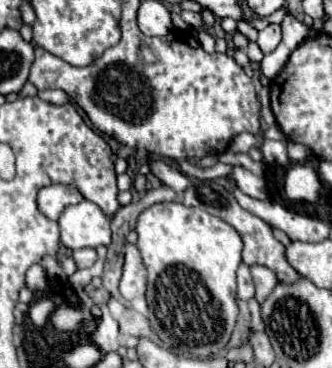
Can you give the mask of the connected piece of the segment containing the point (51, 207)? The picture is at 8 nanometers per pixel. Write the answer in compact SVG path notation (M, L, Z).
M49 185L47 189L41 189L37 197L39 211L53 221L59 219L67 205L77 205L79 201L83 201L83 195L69 185Z

